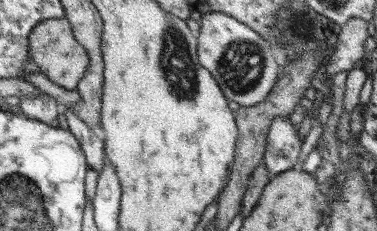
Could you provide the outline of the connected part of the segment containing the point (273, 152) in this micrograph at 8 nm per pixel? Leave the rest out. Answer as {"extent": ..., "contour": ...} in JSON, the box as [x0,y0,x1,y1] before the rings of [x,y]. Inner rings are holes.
{"extent":[264,117,303,175],"contour":[[[278,117],[273,120],[268,133],[264,162],[272,175],[293,170],[299,159],[303,139],[291,119]]]}

